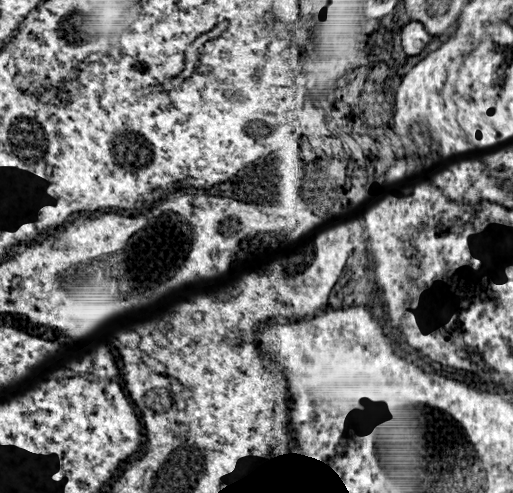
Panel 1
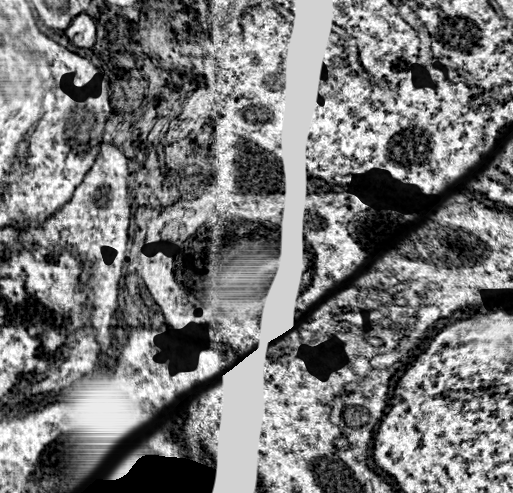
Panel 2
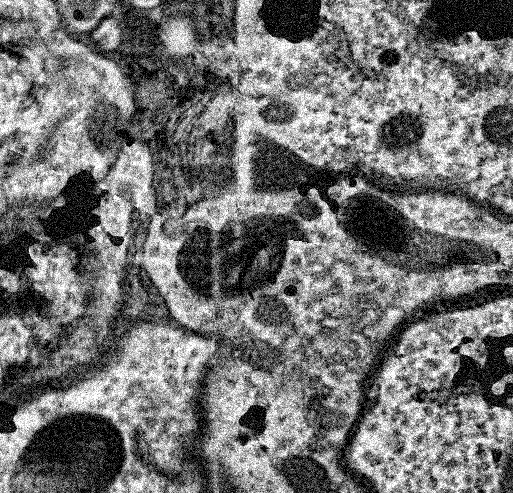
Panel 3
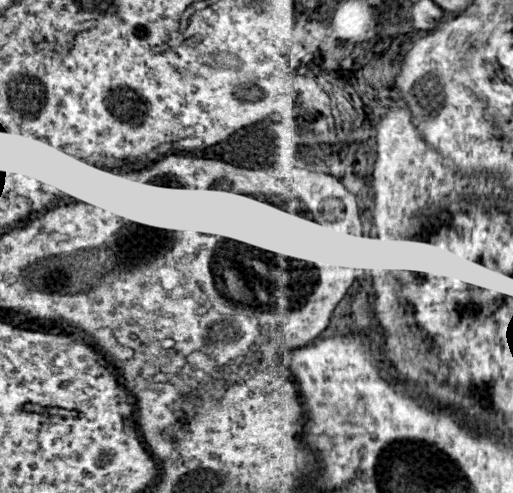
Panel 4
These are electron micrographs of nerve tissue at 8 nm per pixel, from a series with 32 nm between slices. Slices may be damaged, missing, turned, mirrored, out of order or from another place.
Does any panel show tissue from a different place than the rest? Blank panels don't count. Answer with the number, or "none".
none

